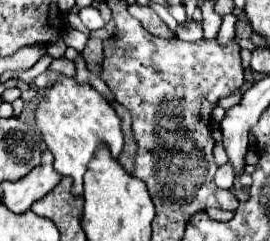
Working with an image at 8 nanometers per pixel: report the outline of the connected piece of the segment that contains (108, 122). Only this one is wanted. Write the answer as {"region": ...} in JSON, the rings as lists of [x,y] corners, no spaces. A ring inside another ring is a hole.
{"region":[[[61,75],[53,87],[41,93],[41,103],[35,111],[35,123],[55,157],[55,171],[73,179],[75,197],[83,195],[83,173],[87,171],[87,163],[93,159],[97,149],[105,145],[115,159],[119,159],[123,151],[123,129],[115,109],[91,85],[79,85],[73,77]]]}

